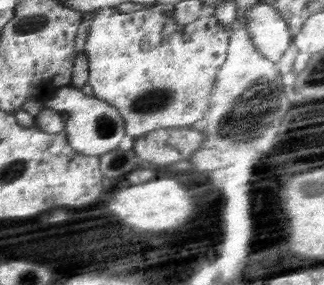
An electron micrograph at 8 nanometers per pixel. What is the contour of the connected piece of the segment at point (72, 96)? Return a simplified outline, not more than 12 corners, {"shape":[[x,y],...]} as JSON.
{"shape":[[75,86],[44,106],[68,113],[64,132],[74,150],[100,156],[118,149],[118,109]]}

